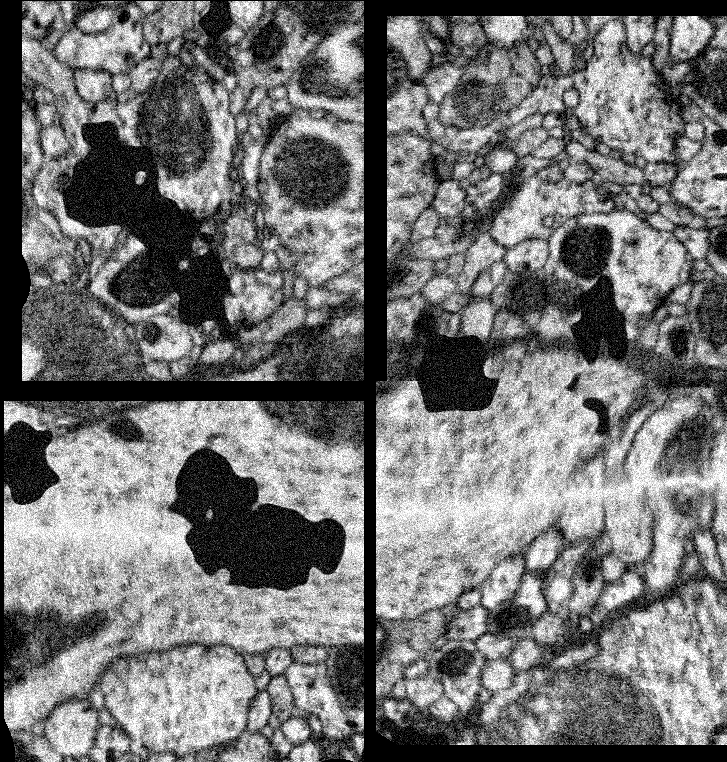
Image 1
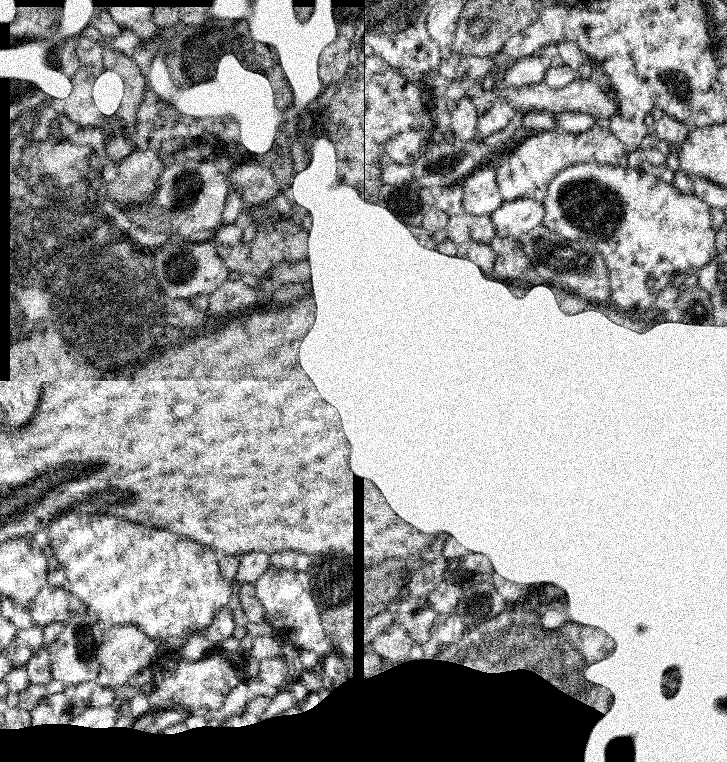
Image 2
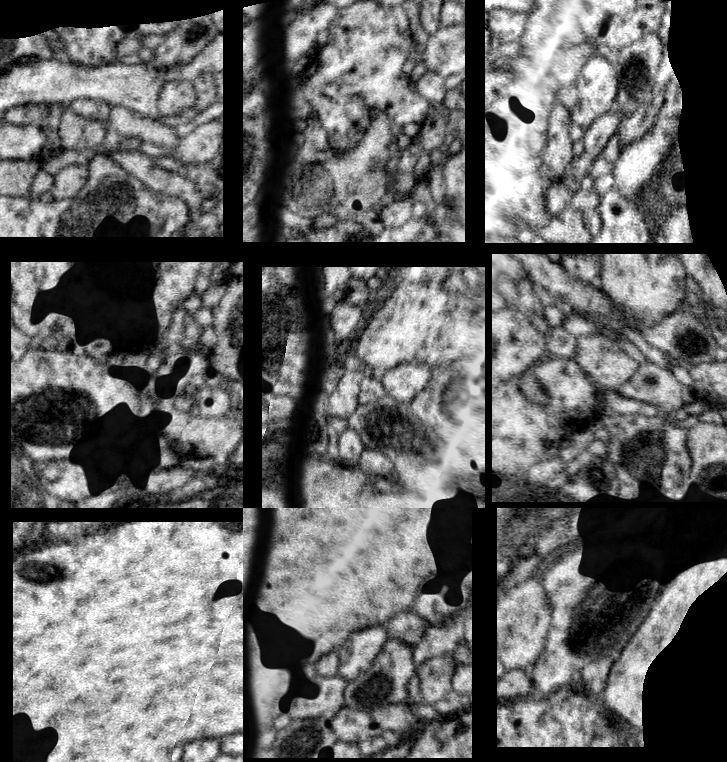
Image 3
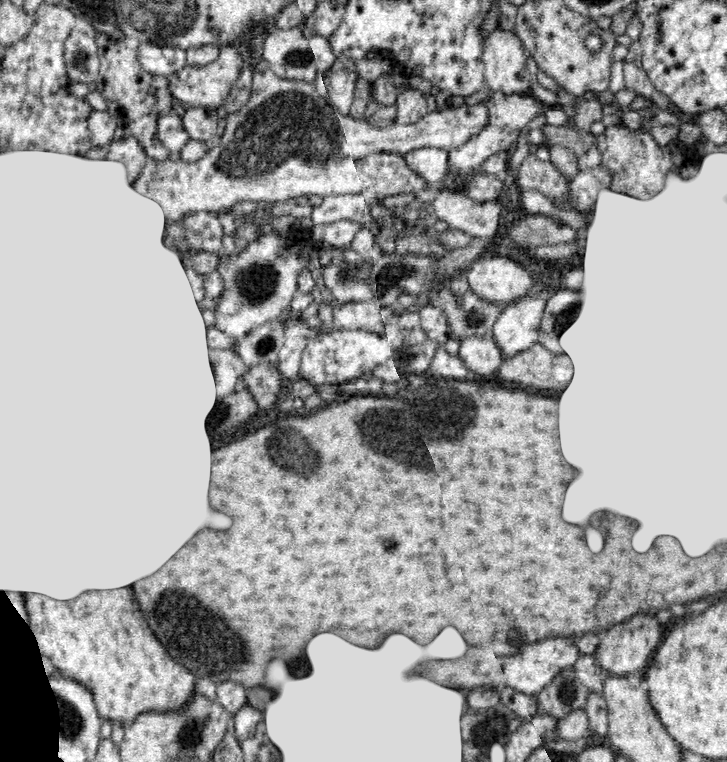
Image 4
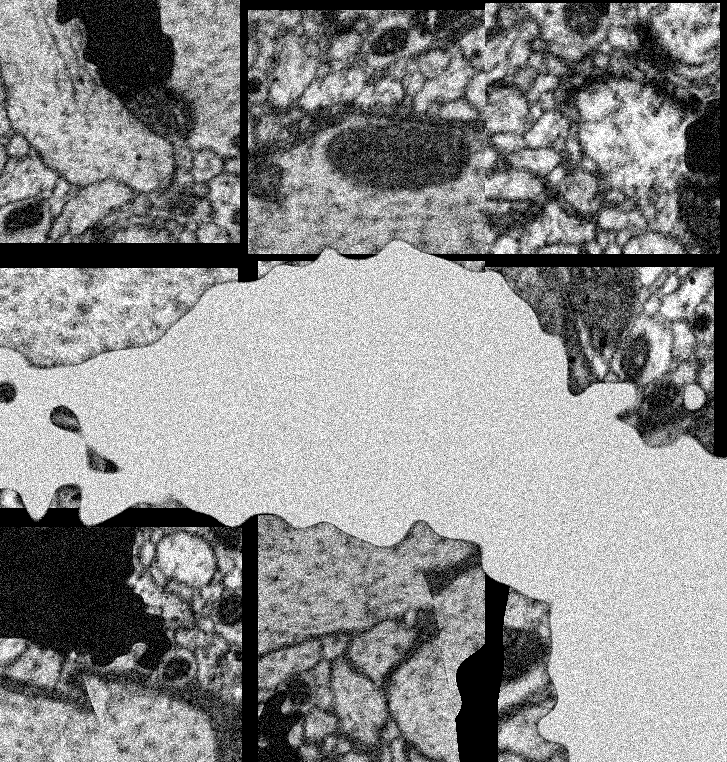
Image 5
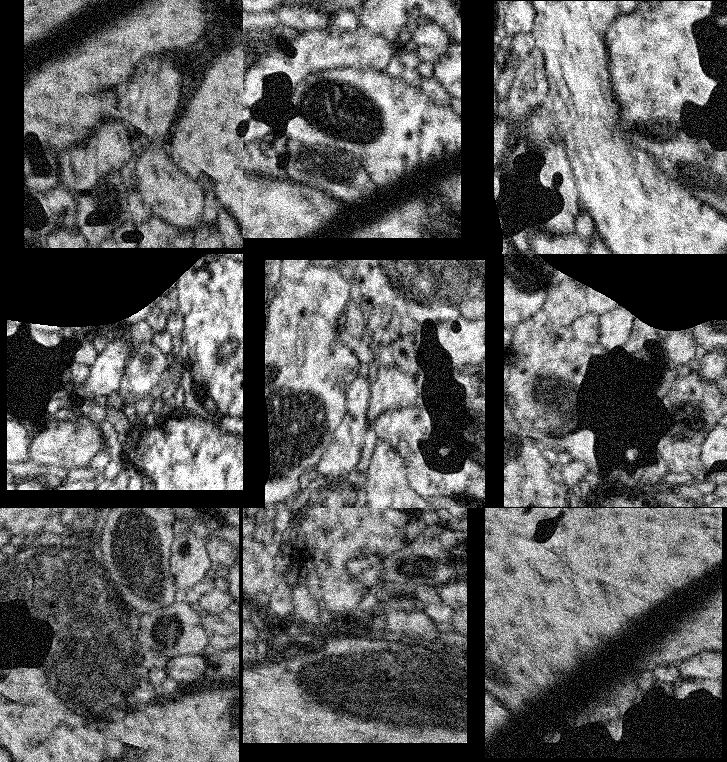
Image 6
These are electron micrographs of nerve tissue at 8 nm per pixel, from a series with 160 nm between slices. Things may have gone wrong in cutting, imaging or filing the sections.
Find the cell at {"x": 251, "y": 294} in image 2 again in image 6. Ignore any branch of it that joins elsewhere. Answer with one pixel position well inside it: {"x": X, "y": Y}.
{"x": 185, "y": 670}

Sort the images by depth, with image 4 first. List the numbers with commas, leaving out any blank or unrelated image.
4, 5, 6, 2, 1, 3

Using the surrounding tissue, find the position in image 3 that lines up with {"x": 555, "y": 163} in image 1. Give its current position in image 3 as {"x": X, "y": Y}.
{"x": 444, "y": 274}

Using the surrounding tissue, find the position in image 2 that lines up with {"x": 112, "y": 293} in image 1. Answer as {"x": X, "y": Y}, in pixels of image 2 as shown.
{"x": 122, "y": 216}

